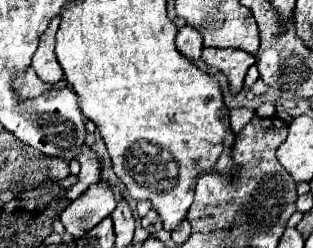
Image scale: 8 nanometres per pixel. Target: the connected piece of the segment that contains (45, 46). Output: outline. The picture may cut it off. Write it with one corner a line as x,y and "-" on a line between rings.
55,17
49,23
45,35
39,39
39,47
37,47
37,51
33,55
33,63
31,63
31,67
35,67
37,77
49,85
55,85
57,81
63,79
63,69
55,57
55,35
57,35
59,23
61,23
59,17

